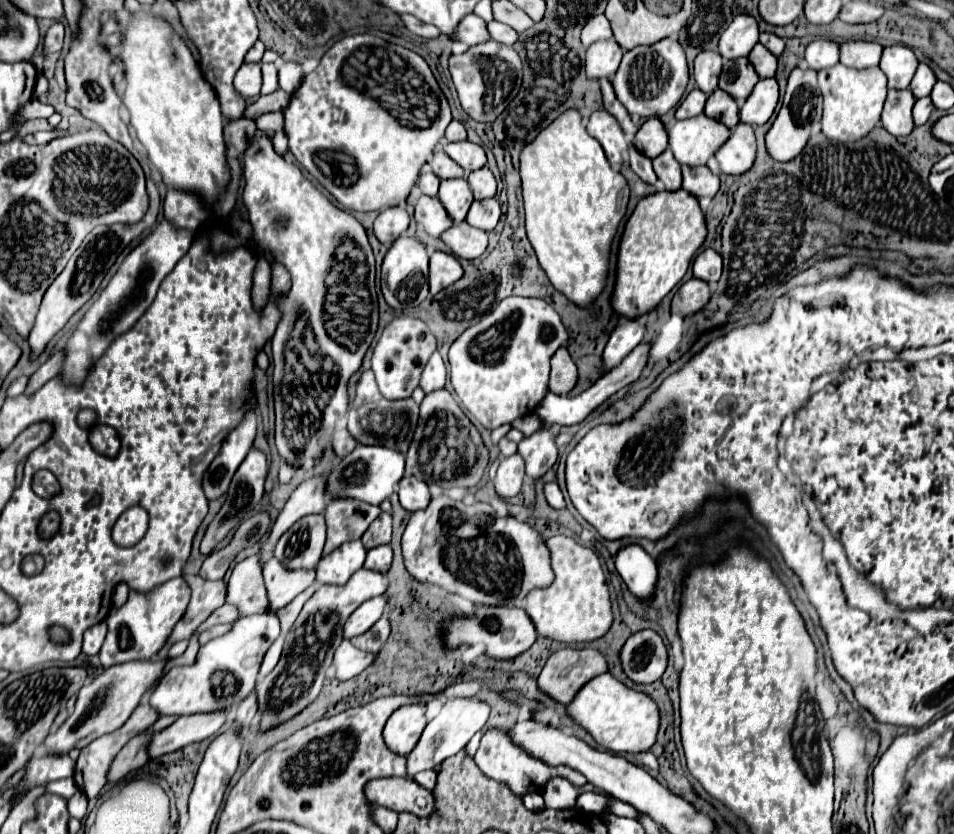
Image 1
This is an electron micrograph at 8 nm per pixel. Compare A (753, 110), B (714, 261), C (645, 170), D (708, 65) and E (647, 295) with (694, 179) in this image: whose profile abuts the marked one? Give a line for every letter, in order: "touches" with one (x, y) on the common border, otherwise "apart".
A: apart
B: apart
C: apart
D: apart
E: touches (689, 194)

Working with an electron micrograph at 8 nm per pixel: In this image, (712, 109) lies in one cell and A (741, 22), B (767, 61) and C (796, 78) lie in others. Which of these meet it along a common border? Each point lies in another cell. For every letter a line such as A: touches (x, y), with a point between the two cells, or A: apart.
A: apart
B: apart
C: apart

